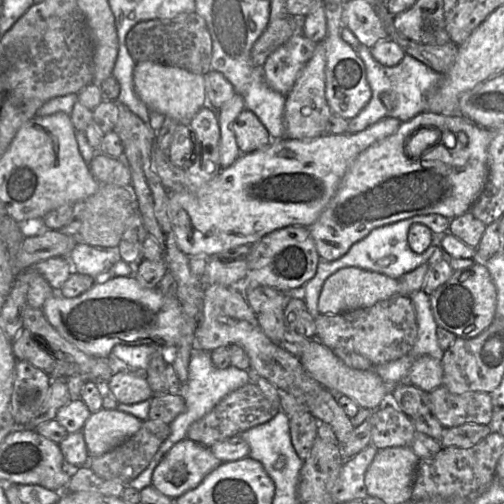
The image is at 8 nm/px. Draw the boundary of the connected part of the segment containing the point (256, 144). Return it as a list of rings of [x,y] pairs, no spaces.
[[[246,108],[235,119],[233,131],[241,154],[265,148],[273,140],[259,118]]]

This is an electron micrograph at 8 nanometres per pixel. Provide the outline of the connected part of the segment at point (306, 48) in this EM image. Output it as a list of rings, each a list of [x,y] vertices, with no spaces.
[[[295,33],[287,42],[277,48],[264,64],[264,78],[274,91],[287,96],[299,74],[313,56],[317,43]]]

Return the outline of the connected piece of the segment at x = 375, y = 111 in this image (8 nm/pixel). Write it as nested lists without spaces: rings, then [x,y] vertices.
[[[360,44],[354,49],[365,65],[372,96],[359,114],[349,120],[347,133],[363,131],[386,117],[397,118],[401,122],[405,122],[426,110],[426,99],[429,93],[436,88],[442,79],[440,73],[409,54],[405,54],[396,66],[387,67],[374,59],[369,47]]]

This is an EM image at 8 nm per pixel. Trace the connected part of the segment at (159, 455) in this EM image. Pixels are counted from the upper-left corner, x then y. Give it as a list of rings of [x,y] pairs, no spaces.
[[[195,351],[191,355],[189,362],[189,375],[185,384],[181,385],[180,394],[185,402],[186,409],[179,414],[169,425],[170,434],[167,439],[161,444],[158,451],[152,458],[148,467],[134,480],[126,486],[131,486],[138,491],[152,484],[152,474],[156,466],[159,464],[164,455],[171,449],[177,442],[187,438],[187,431],[189,426],[198,419],[209,413],[225,396],[232,391],[251,382],[250,371],[240,370],[239,368],[229,365],[225,369],[216,368],[211,360],[211,352],[208,351]]]

